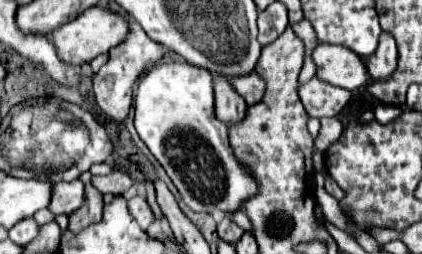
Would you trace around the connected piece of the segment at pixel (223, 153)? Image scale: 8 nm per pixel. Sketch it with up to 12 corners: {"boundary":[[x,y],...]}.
{"boundary":[[212,73],[140,77],[134,125],[192,211],[256,195]]}

